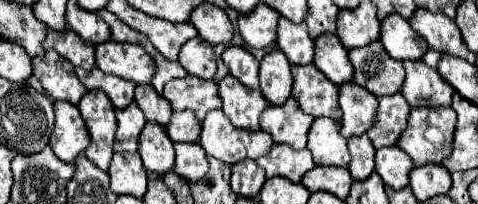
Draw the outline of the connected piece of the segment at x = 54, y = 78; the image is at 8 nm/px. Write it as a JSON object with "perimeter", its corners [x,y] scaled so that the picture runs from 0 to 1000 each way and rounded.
{"perimeter":[[[115,245],[94,255],[90,284],[69,284],[69,373],[111,490],[165,510],[182,451],[182,431],[165,402],[149,304],[132,294]]]}

